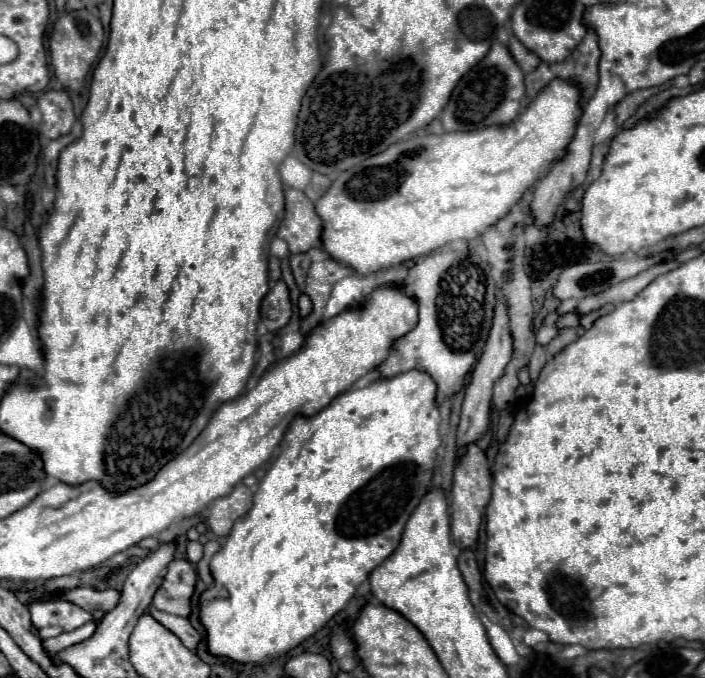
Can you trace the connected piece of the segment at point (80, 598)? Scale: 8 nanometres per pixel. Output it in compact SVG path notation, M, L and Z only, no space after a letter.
M79 586L79 588L67 590L63 594L63 598L79 604L83 610L89 610L89 612L97 612L97 610L111 612L119 604L121 592L113 590L113 588L97 590L97 588L83 588L83 586Z

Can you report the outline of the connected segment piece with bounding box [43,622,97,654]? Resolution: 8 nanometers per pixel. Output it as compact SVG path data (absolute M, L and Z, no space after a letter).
M89 622L89 624L85 624L85 626L77 628L77 630L59 634L59 636L55 636L55 638L49 638L49 640L45 640L43 644L47 644L47 652L59 654L61 650L65 650L65 648L69 648L69 646L73 646L73 644L79 644L79 642L91 638L93 632L95 632L95 628L97 628L97 624L95 624L95 622Z

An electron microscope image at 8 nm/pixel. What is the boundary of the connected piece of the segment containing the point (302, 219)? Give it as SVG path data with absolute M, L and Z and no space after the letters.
M285 188L285 218L277 230L277 236L289 244L291 254L321 248L321 218L315 212L313 202L293 188Z

